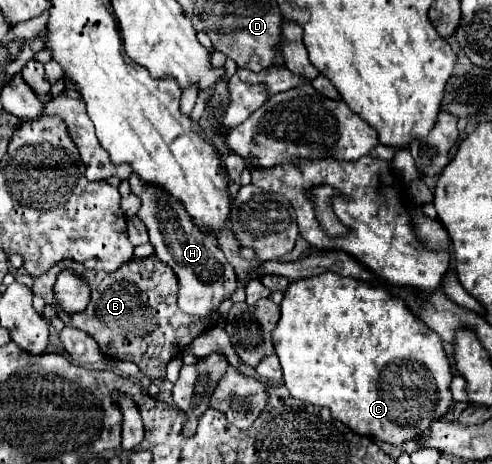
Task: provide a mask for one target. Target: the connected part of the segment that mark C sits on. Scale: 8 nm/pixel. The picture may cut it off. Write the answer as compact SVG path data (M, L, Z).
M335 273L293 281L283 293L281 319L273 329L273 345L289 393L299 401L327 407L333 417L355 433L399 445L429 429L429 421L443 417L451 407L449 383L453 373L443 341L423 321L417 321L417 315L413 315L405 301L393 297L385 287L365 285Z

